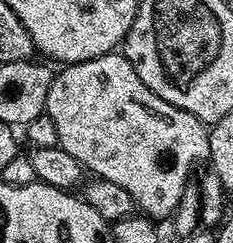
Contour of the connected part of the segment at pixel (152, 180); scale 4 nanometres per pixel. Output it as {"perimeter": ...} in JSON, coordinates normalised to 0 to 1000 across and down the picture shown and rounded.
{"perimeter":[[[532,214],[446,218],[408,243],[322,251],[275,272],[279,284],[232,313],[219,374],[202,374],[202,424],[189,477],[236,506],[236,539],[253,539],[245,576],[270,621],[305,638],[369,700],[386,695],[399,728],[476,737],[476,753],[511,753],[545,802],[562,802],[575,848],[618,889],[661,914],[738,897],[768,852],[768,819],[815,757],[811,724],[828,691],[897,654],[897,531],[880,502],[837,490],[820,457],[785,457],[717,407],[682,407],[597,309],[579,309],[579,276],[541,243]]]}

